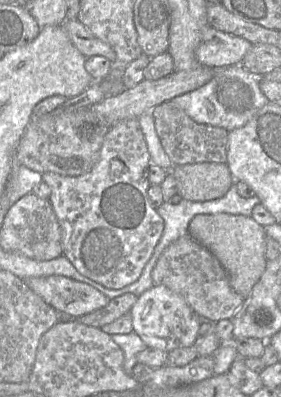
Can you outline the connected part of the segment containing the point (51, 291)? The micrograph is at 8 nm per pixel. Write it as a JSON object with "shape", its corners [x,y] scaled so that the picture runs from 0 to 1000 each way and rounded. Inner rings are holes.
{"shape":[[[217,693],[103,698],[78,705],[199,783],[263,801],[349,781],[391,758],[342,725]]]}

